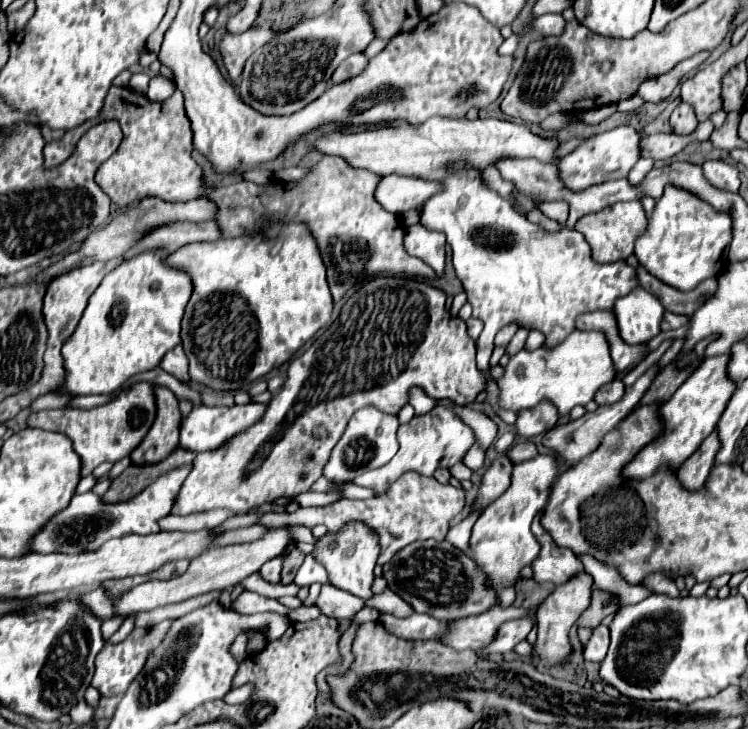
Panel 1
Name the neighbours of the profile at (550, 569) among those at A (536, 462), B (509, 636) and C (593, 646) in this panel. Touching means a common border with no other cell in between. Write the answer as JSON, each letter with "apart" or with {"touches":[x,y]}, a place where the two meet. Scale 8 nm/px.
{"A":{"touches":[535,536]},"B":"apart","C":"apart"}

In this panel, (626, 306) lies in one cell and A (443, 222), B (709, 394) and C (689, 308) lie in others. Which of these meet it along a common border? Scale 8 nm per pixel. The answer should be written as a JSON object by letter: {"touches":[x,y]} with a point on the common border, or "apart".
{"A":{"touches":[623,296]},"B":"apart","C":{"touches":[654,296]}}

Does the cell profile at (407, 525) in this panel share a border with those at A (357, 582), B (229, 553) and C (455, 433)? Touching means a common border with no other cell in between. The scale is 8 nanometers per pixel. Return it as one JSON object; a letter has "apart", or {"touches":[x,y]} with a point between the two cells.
{"A":{"touches":[365,526]},"B":{"touches":[279,526]},"C":{"touches":[404,474]}}

